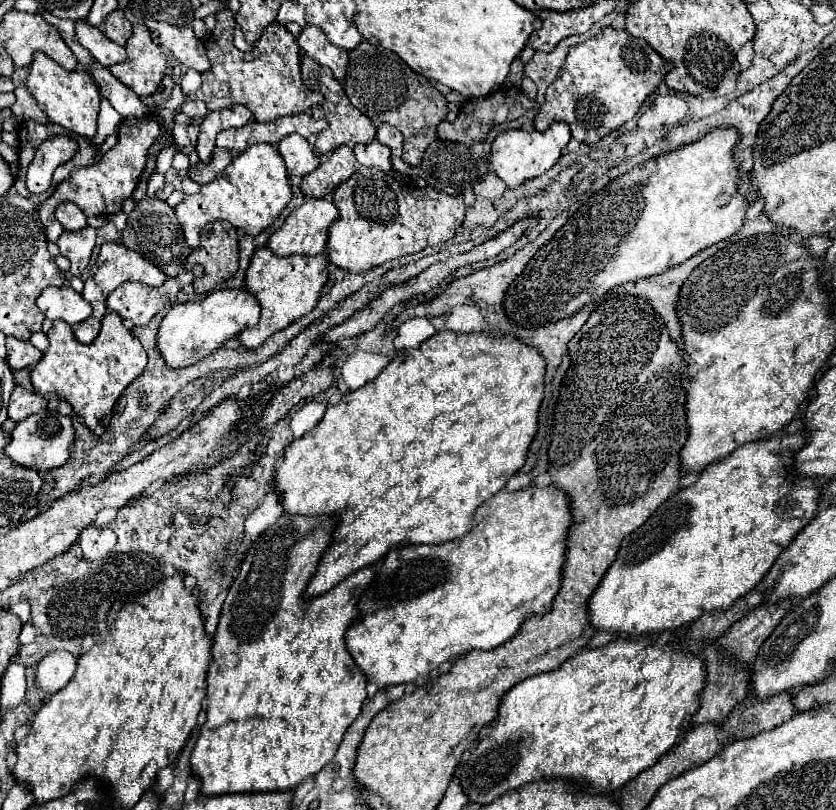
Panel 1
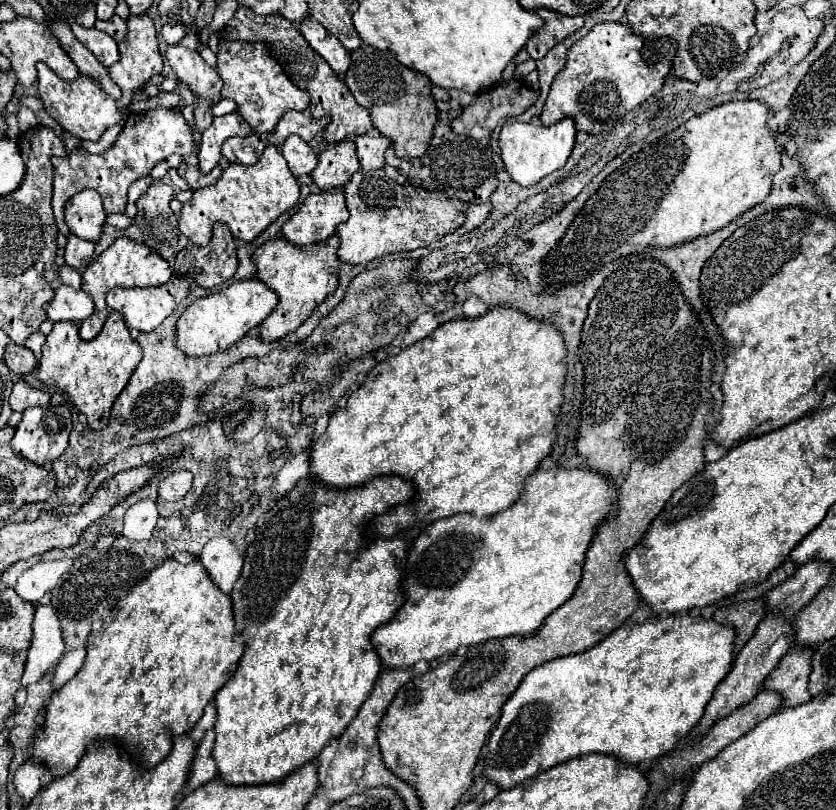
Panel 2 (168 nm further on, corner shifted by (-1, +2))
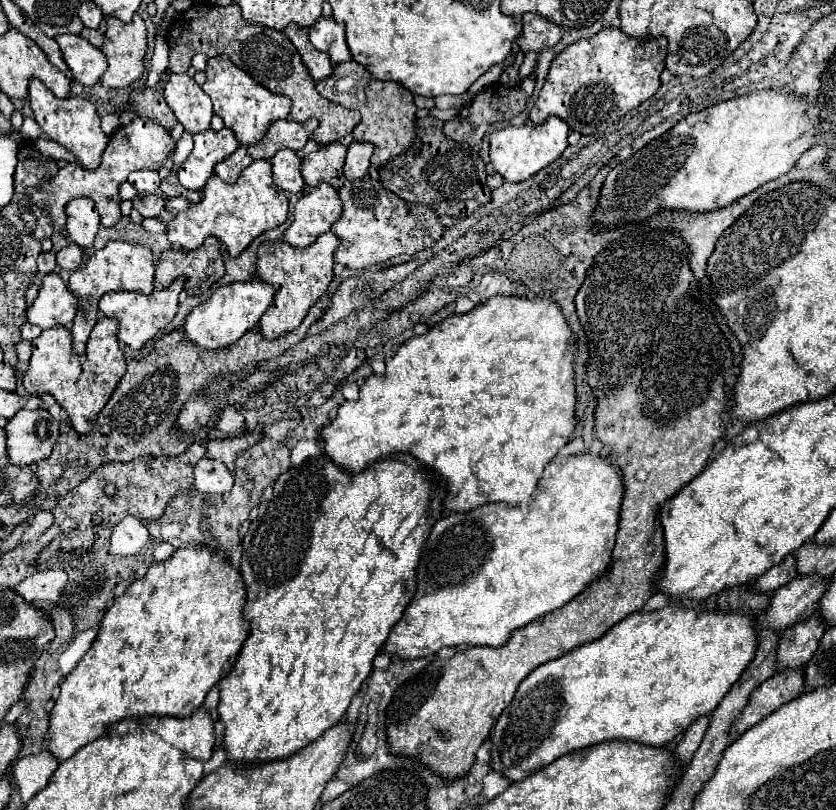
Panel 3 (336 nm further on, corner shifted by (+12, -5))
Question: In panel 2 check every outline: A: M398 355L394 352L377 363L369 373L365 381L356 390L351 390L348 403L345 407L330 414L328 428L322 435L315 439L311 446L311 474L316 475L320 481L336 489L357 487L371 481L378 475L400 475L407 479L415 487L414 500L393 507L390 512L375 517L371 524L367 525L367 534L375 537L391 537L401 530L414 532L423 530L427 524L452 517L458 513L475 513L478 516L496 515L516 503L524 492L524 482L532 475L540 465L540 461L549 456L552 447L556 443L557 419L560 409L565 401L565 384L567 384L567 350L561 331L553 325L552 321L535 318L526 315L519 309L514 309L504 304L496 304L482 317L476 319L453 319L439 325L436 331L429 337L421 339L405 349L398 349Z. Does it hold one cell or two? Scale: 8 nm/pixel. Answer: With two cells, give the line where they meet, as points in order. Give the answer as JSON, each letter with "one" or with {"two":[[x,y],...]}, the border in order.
{"A":"one"}

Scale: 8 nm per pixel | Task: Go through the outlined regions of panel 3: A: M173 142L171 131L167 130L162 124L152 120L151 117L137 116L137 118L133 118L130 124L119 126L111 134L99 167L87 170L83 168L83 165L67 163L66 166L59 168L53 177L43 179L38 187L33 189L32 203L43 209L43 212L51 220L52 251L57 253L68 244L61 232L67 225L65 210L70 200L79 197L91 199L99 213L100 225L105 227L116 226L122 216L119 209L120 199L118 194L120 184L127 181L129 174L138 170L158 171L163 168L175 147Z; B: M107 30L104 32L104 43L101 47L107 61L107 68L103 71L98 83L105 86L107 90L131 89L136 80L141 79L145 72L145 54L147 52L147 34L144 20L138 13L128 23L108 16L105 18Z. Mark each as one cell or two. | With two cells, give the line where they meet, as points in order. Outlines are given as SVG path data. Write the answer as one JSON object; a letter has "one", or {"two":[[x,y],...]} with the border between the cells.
{"A":"one","B":"one"}

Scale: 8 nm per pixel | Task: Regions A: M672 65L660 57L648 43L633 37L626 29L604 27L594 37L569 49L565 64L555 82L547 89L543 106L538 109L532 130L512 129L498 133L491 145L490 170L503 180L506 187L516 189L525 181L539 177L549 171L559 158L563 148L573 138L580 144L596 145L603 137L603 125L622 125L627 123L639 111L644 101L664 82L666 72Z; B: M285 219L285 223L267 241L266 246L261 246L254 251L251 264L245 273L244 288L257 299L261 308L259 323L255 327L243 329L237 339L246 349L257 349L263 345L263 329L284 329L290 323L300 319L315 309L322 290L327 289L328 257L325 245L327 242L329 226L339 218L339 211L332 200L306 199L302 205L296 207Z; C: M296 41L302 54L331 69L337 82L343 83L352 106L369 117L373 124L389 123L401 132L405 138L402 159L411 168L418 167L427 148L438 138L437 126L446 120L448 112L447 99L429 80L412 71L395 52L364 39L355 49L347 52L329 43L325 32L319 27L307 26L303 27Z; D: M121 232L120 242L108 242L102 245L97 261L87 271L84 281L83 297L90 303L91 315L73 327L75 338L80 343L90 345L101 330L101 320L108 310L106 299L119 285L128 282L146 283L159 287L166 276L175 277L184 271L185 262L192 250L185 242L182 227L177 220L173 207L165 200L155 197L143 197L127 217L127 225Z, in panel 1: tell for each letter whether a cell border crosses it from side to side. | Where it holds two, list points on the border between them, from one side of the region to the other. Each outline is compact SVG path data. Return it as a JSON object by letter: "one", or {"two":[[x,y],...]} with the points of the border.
{"A":{"two":[[533,129],[542,131],[552,122],[563,121],[569,128],[572,137]]},"B":{"two":[[266,246],[278,256],[299,253],[316,255],[320,252],[325,252]]},"C":{"two":[[348,52],[348,62],[343,82]]},"D":{"two":[[120,242],[152,262],[165,276]]}}

